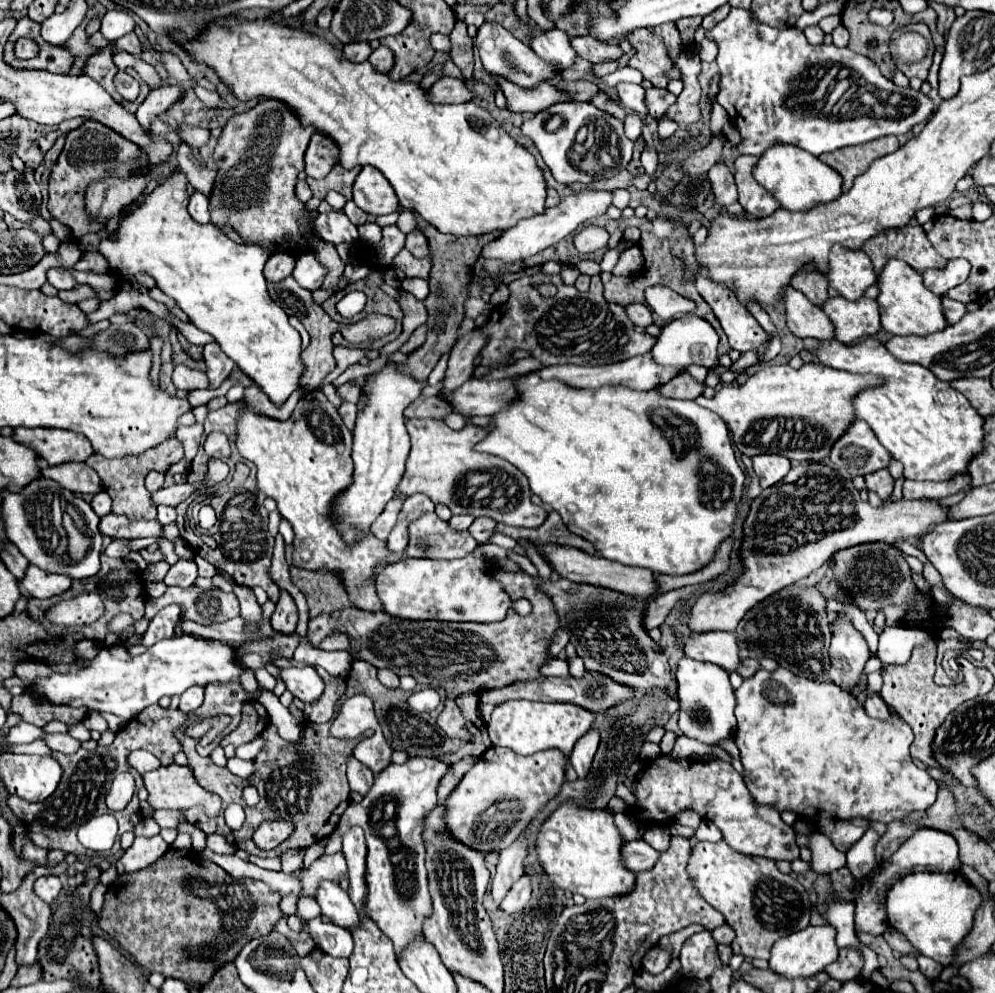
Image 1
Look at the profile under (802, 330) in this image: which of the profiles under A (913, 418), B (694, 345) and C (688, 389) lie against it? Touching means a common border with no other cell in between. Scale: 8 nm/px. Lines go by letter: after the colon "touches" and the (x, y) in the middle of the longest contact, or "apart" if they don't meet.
A: touches (827, 340)
B: apart
C: apart

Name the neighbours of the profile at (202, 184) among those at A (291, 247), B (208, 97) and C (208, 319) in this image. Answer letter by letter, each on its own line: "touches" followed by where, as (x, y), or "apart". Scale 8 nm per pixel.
A: touches (213, 185)
B: apart
C: touches (185, 175)

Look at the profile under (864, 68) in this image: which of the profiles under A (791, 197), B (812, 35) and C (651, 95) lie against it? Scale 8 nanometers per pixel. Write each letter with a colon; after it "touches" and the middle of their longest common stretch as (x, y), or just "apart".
A: touches (794, 146)
B: touches (808, 40)
C: apart

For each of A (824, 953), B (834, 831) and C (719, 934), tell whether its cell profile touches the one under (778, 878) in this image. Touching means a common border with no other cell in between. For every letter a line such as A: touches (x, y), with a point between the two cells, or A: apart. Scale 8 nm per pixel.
A: touches (785, 936)
B: apart
C: touches (732, 930)

